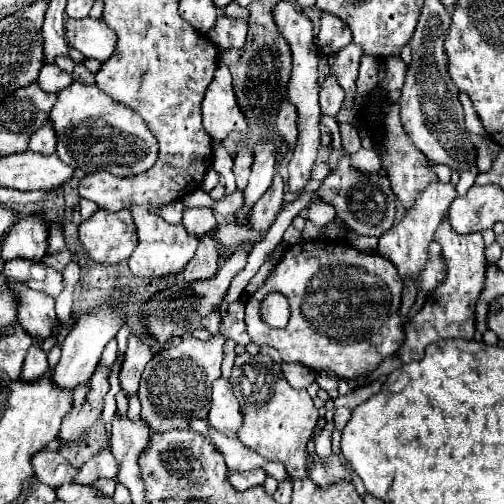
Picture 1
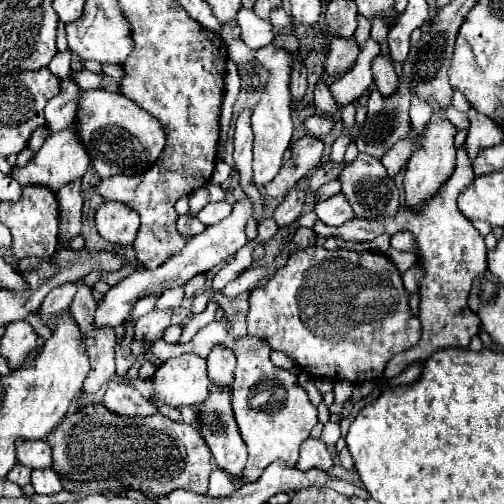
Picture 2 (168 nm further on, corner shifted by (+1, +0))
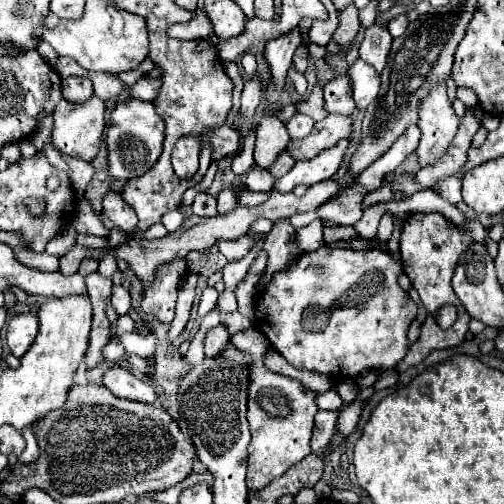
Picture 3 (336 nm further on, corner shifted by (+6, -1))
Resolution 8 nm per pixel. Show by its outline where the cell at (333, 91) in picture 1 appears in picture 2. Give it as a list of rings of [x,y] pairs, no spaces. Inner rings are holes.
[[[332,36],[330,44],[332,44],[332,60],[330,60],[330,54],[328,54],[324,70],[326,70],[328,76],[332,76],[332,74],[344,74],[346,70],[352,68],[352,64],[356,62],[356,56],[360,52],[360,48],[356,44],[356,38],[354,36],[350,36],[350,38]]]

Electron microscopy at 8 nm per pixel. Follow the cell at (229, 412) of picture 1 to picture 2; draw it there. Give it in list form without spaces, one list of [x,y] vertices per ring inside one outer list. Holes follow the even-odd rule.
[[[218,344],[208,354],[208,374],[214,384],[232,384],[234,382],[236,358],[230,348]]]

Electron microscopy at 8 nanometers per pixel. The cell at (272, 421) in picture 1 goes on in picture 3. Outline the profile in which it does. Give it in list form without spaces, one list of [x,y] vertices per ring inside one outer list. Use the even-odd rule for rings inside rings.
[[[249,327],[231,335],[231,345],[241,351],[249,361],[249,403],[247,421],[251,431],[249,443],[249,469],[247,469],[247,489],[259,491],[271,483],[271,479],[281,477],[293,463],[307,457],[309,439],[313,433],[313,417],[317,413],[315,393],[303,387],[299,381],[273,373],[265,367],[263,355],[269,341],[257,327]]]

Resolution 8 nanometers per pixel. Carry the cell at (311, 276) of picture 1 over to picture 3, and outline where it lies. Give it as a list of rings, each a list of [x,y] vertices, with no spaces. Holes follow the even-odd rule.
[[[319,247],[317,251],[311,253],[303,253],[299,255],[299,259],[295,259],[295,263],[289,263],[287,269],[277,271],[277,275],[273,275],[273,279],[267,283],[265,291],[261,293],[257,307],[255,307],[255,327],[263,331],[263,335],[269,339],[269,343],[273,345],[273,349],[277,353],[281,353],[293,367],[297,369],[307,369],[307,371],[317,371],[323,373],[327,377],[331,377],[335,383],[341,381],[349,381],[355,379],[367,371],[387,371],[393,369],[409,351],[409,341],[407,341],[407,329],[413,323],[415,315],[417,315],[417,305],[413,303],[413,299],[399,287],[397,277],[403,273],[403,267],[399,261],[395,261],[387,251],[383,249],[365,249],[365,251],[353,251],[353,249],[341,249],[341,247]]]

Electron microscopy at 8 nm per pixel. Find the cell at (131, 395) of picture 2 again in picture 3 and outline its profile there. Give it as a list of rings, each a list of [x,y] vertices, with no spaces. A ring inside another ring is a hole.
[[[113,367],[103,375],[103,385],[117,397],[141,403],[155,403],[155,391],[151,385],[139,381],[123,367]]]

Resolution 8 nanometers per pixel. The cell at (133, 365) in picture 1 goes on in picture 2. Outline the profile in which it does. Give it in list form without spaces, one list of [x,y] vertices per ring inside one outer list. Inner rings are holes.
[[[164,308],[164,310],[152,310],[150,314],[146,316],[140,316],[136,320],[136,334],[134,338],[140,338],[140,340],[158,340],[162,338],[164,330],[172,324],[172,310],[170,308]]]

